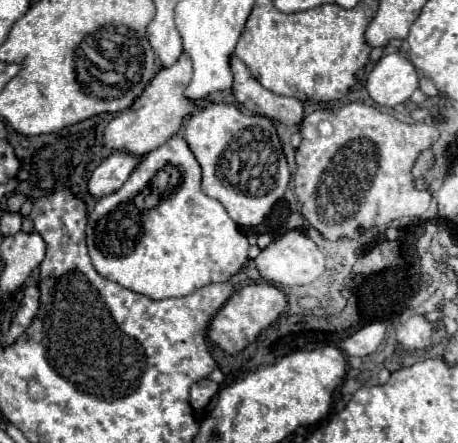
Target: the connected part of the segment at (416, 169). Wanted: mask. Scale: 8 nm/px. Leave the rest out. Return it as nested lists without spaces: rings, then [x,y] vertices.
[[[427,149],[427,151],[423,151],[421,155],[419,155],[419,159],[415,161],[415,165],[413,165],[413,179],[415,179],[415,187],[419,187],[419,189],[423,189],[425,187],[425,183],[421,181],[421,173],[425,173],[429,167],[431,167],[431,163],[433,163],[433,153],[431,153],[431,149]]]

